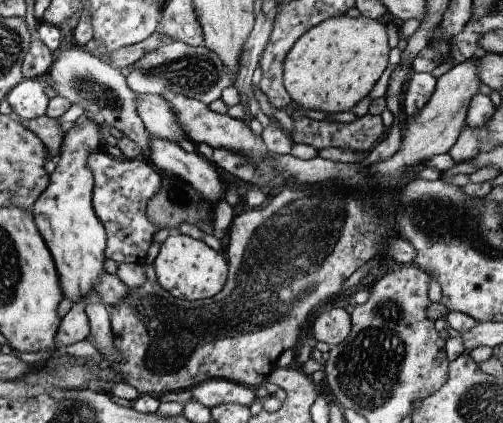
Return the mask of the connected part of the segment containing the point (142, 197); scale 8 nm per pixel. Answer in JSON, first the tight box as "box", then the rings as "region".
{"box":[88,151,162,263],"region":[[[99,151],[88,159],[95,174],[93,204],[98,218],[105,224],[106,259],[115,263],[144,263],[155,234],[161,229],[146,214],[149,201],[162,186],[162,172],[145,158],[115,158]]]}

